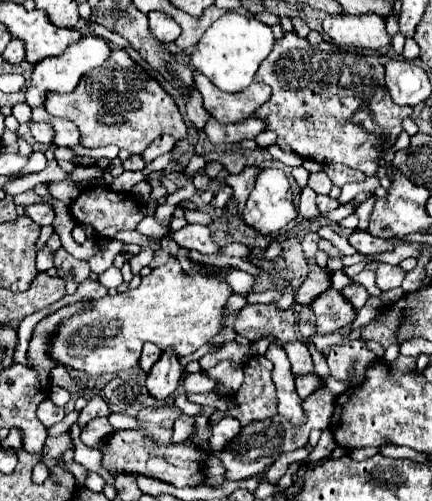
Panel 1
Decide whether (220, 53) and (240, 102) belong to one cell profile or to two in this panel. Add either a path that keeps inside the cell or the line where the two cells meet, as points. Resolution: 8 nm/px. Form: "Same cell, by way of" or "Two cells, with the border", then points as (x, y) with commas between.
Two cells, with the border (195, 72), (203, 74), (217, 89), (229, 93), (241, 92), (252, 84), (253, 81)

